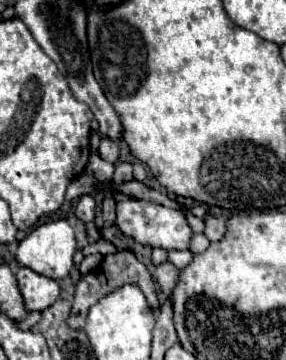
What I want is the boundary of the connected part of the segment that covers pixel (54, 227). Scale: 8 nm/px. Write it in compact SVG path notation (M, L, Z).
M58 219L58 221L42 223L32 233L28 233L16 249L16 261L22 267L30 267L32 271L36 271L40 275L46 275L52 279L64 279L74 265L74 261L72 261L74 253L76 253L74 229L70 227L70 223L66 219Z

